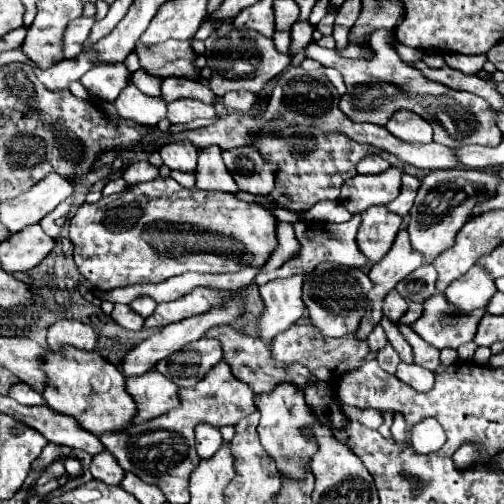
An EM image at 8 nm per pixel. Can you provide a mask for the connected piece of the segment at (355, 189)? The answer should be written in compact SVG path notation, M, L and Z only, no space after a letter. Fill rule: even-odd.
M390 167L378 175L356 175L342 185L340 203L352 213L362 213L372 205L386 205L398 197L400 171Z

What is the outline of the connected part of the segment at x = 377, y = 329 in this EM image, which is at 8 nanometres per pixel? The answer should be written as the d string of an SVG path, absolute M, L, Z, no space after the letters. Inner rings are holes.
M374 325L374 329L370 331L370 335L368 335L366 341L368 341L368 345L370 345L372 351L382 349L382 347L388 343L388 339L386 339L386 335L384 335L384 331L382 331L380 325Z

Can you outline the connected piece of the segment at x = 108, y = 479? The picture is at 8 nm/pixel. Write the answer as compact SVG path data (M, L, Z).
M102 451L102 453L94 455L90 471L92 471L94 479L104 481L108 485L118 485L122 481L122 475L124 475L122 467L116 463L116 459L108 451Z

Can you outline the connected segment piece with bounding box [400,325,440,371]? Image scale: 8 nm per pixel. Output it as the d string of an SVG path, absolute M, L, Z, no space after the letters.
M400 325L400 331L406 337L406 341L412 345L414 363L420 367L426 367L430 371L436 371L440 367L440 351L436 347L432 347L430 343L426 343L424 339L420 339L418 335L414 335L414 331L408 325Z

